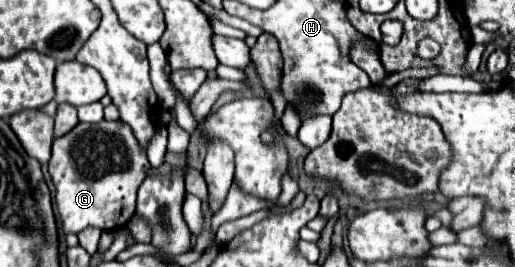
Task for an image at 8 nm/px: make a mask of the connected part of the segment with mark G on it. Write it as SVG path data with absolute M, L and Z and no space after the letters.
M100 121L96 125L78 123L70 133L54 139L48 173L56 187L56 205L64 233L80 233L86 227L98 227L102 231L124 227L134 215L136 191L144 181L148 167L150 163L146 159L146 153L138 149L138 141L134 141L132 129L128 125L122 125L122 121Z

